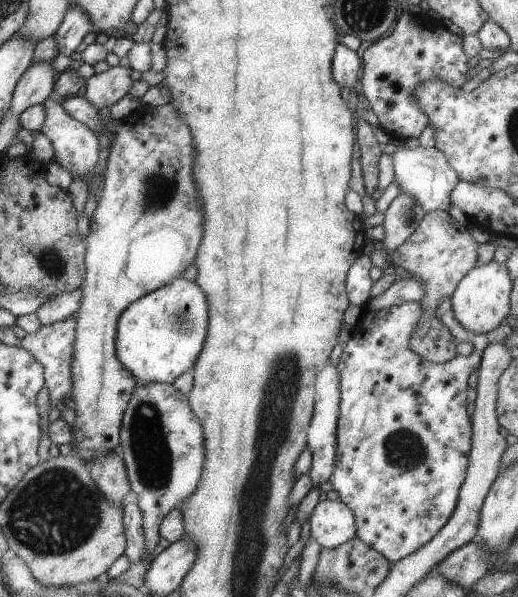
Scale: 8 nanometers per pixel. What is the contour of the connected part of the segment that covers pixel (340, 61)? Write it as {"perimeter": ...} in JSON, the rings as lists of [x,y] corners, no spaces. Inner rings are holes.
{"perimeter":[[[342,44],[336,46],[332,56],[332,79],[340,89],[348,87],[356,89],[361,75],[361,59],[359,52],[349,50]]]}

